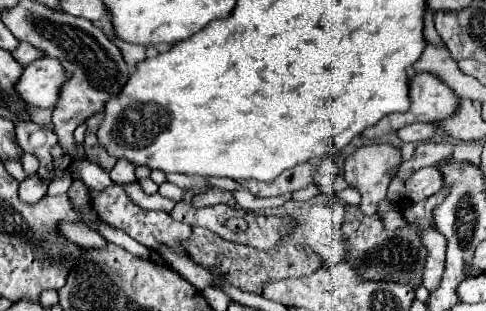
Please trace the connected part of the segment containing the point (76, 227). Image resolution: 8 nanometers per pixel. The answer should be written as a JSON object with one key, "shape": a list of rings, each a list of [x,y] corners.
{"shape":[[[63,222],[59,226],[59,234],[69,240],[69,242],[75,242],[83,248],[103,248],[107,242],[101,234],[97,234],[95,230],[91,230],[89,226],[85,224],[75,224],[75,222]]]}

